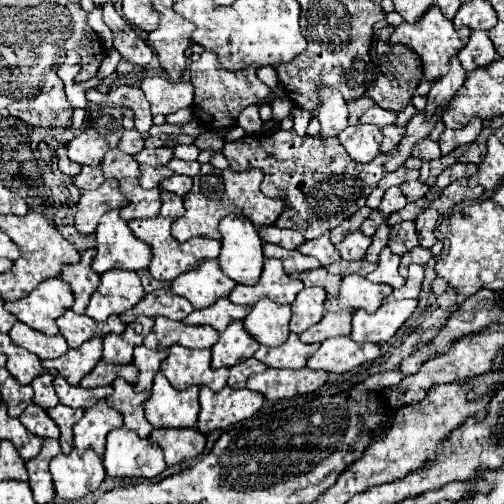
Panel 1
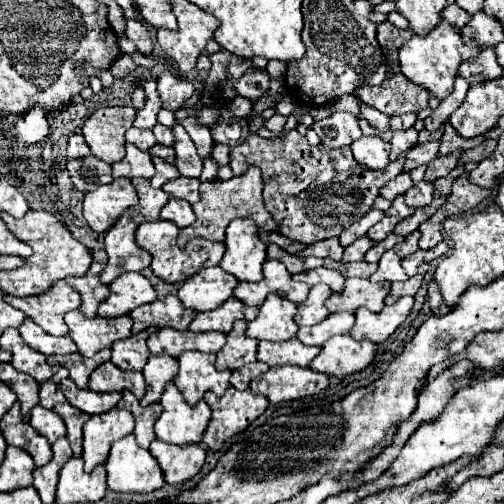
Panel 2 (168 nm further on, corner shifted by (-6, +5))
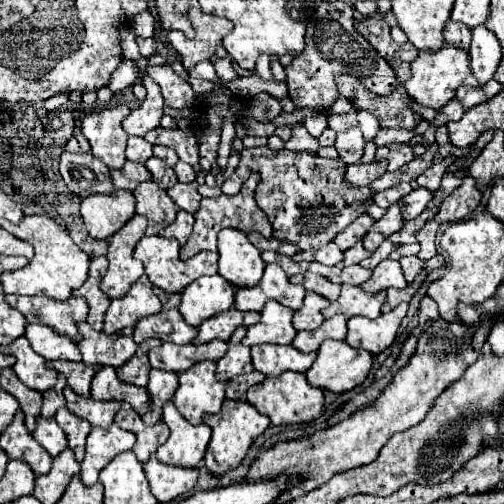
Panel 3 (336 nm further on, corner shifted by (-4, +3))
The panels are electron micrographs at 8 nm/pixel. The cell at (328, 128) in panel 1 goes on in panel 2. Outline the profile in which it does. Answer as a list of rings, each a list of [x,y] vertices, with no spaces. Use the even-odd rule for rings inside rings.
[[[335,113],[319,123],[313,123],[315,133],[321,137],[323,145],[331,149],[347,147],[355,139],[361,137],[361,129],[357,123],[357,117],[351,113]]]

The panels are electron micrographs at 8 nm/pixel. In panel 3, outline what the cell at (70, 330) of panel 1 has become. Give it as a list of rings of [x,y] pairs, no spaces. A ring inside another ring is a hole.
[[[77,323],[77,329],[83,335],[83,339],[77,343],[77,347],[87,365],[101,363],[101,365],[119,367],[129,357],[133,357],[135,349],[137,349],[131,327],[121,329],[113,335],[107,335],[103,331],[93,331],[87,323]]]

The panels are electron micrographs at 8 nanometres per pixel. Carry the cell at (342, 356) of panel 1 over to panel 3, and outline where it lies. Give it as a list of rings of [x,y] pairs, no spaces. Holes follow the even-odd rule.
[[[327,339],[321,343],[317,359],[305,375],[315,387],[343,393],[365,381],[371,363],[371,353],[365,349],[355,349],[345,341]]]

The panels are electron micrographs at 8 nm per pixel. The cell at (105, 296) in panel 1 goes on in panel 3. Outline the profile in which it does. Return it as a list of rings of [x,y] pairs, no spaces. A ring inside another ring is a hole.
[[[133,283],[125,297],[111,299],[111,307],[105,313],[105,333],[115,333],[125,327],[133,327],[139,317],[153,315],[161,311],[161,303],[151,287],[143,283]]]

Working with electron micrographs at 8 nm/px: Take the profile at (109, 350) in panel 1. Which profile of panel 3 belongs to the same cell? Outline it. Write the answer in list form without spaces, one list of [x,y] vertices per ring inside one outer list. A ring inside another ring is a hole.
[[[147,339],[143,343],[139,343],[137,347],[137,353],[125,361],[125,365],[117,367],[117,375],[121,381],[125,383],[133,383],[133,385],[139,385],[139,387],[145,387],[147,385],[147,375],[149,375],[149,361],[147,361],[147,351],[155,345],[161,345],[159,339]]]

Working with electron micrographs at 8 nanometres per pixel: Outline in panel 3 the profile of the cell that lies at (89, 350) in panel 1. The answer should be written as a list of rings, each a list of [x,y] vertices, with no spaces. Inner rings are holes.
[[[47,361],[49,367],[53,367],[55,371],[63,373],[67,377],[69,387],[81,395],[81,397],[89,397],[89,385],[93,375],[99,371],[101,365],[85,365],[83,361],[77,363],[69,363],[69,361]]]

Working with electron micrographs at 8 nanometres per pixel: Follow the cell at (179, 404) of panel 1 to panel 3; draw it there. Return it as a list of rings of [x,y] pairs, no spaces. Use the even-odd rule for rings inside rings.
[[[167,401],[163,405],[163,421],[167,423],[171,435],[169,439],[157,449],[157,459],[167,465],[181,465],[181,467],[197,467],[205,455],[205,447],[211,437],[209,425],[191,425],[173,405]]]

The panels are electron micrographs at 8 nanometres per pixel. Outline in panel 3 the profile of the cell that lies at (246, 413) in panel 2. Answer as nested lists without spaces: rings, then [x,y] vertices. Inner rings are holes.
[[[225,399],[221,413],[217,415],[205,415],[203,423],[207,423],[213,431],[211,441],[207,445],[205,451],[205,467],[213,473],[213,475],[223,475],[227,473],[231,467],[237,467],[241,463],[241,459],[245,457],[249,445],[253,443],[255,437],[259,437],[267,425],[269,425],[269,417],[261,415],[253,405],[249,405],[247,401],[233,401],[233,399]]]

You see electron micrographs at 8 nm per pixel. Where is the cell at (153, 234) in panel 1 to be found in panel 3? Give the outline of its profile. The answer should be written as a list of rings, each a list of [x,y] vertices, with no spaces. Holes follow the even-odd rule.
[[[153,235],[153,237],[143,237],[137,247],[135,247],[135,259],[143,261],[145,265],[145,273],[149,277],[149,281],[153,285],[157,285],[159,289],[167,291],[167,293],[179,293],[185,285],[189,285],[191,281],[203,277],[203,275],[215,275],[217,273],[217,253],[211,251],[201,251],[195,257],[181,261],[179,259],[179,243],[161,235]]]

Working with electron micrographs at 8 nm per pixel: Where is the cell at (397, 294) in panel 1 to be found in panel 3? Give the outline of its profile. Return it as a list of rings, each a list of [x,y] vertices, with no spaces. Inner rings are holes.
[[[421,271],[421,273],[415,277],[415,281],[409,283],[405,289],[387,289],[387,303],[389,303],[389,307],[397,307],[397,305],[403,303],[403,301],[411,301],[411,297],[413,297],[413,295],[417,293],[417,289],[421,287],[425,275],[427,275],[427,271]]]

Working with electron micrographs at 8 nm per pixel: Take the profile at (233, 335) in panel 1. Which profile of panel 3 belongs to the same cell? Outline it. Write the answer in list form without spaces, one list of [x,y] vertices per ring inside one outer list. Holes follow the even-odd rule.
[[[241,325],[231,335],[231,339],[227,341],[229,343],[229,351],[225,353],[225,357],[221,357],[217,361],[217,379],[219,381],[227,381],[227,379],[231,379],[235,375],[253,371],[253,365],[251,365],[251,349],[241,343],[241,337],[245,337],[245,331],[247,331],[247,327]]]

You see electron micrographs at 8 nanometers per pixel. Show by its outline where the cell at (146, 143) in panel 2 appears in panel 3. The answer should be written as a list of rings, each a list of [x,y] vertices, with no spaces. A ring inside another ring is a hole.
[[[129,137],[129,141],[127,141],[127,159],[145,163],[153,155],[151,149],[153,149],[153,145],[149,145],[143,137]]]

